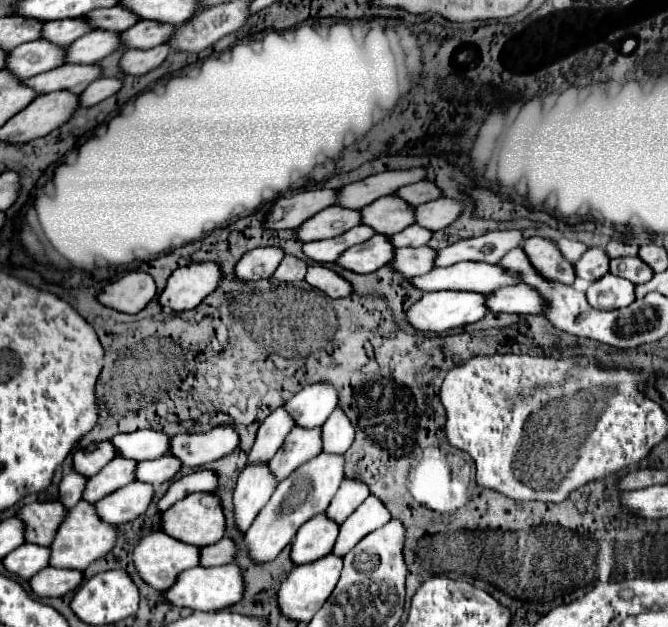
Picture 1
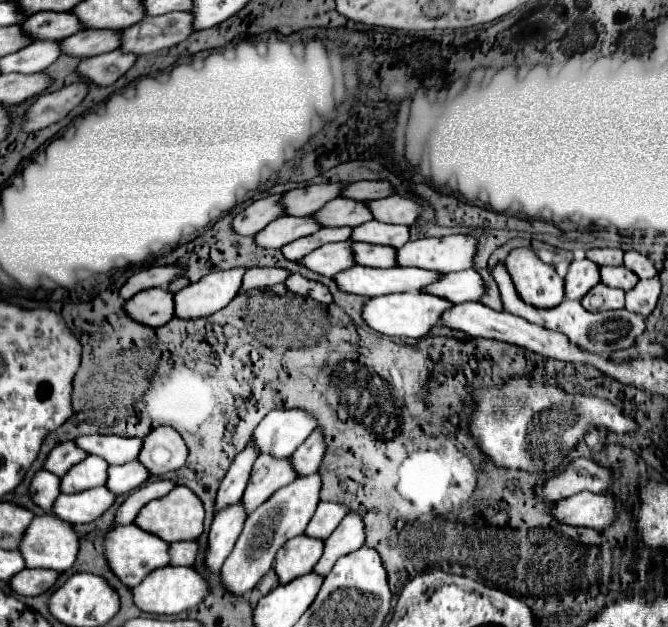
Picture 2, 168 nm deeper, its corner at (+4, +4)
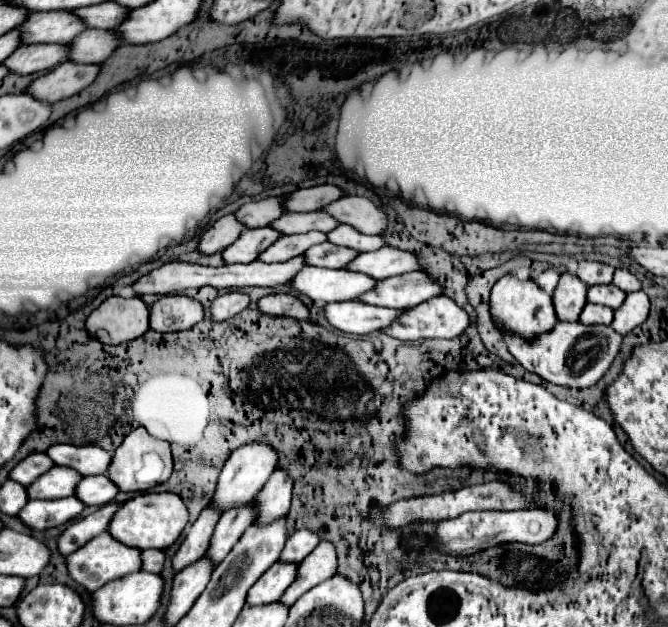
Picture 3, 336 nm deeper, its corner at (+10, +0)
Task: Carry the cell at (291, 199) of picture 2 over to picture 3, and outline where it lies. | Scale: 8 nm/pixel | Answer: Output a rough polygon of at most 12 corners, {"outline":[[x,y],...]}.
{"outline":[[287,195],[245,203],[235,215],[249,229],[285,213]]}

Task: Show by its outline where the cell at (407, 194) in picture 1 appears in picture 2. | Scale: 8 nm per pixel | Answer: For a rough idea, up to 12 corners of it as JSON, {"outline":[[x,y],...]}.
{"outline":[[355,181],[341,197],[355,201],[389,197],[395,191],[387,181]]}

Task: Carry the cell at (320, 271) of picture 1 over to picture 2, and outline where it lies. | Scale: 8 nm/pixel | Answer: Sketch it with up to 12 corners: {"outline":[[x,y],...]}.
{"outline":[[289,275],[285,285],[291,293],[329,305],[329,289],[317,281]]}

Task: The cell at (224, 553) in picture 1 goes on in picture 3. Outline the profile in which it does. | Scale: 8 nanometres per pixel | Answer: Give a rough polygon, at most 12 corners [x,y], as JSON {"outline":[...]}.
{"outline":[[161,549],[143,551],[143,571],[161,573],[167,555]]}

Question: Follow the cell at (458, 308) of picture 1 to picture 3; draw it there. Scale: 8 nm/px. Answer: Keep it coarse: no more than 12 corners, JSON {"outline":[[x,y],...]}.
{"outline":[[363,301],[325,305],[329,323],[353,335],[391,327],[407,309]]}

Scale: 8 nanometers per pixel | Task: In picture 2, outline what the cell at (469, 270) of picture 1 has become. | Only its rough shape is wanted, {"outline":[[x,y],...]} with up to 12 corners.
{"outline":[[353,265],[333,281],[343,293],[377,297],[419,291],[441,273]]}

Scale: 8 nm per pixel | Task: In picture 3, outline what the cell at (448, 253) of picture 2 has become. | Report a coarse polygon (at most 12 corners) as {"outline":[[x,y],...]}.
{"outline":[[387,245],[347,269],[375,279],[421,271],[415,253]]}

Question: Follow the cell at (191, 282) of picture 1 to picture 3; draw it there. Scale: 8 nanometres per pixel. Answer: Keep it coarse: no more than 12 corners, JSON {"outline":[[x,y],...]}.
{"outline":[[109,297],[85,329],[109,345],[149,331],[141,297]]}

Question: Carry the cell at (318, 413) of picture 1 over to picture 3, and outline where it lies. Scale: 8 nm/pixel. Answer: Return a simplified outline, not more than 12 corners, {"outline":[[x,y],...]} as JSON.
{"outline":[[267,441],[237,447],[219,475],[221,511],[251,501],[277,469]]}

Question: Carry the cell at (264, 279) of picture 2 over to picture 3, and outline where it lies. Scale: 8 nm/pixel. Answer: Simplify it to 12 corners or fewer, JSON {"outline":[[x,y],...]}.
{"outline":[[237,289],[211,305],[215,321],[225,321],[249,305],[249,295]]}

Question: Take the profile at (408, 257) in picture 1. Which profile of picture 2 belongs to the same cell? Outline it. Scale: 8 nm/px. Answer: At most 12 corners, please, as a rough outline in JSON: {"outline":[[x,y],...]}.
{"outline":[[353,243],[357,265],[393,267],[395,249]]}

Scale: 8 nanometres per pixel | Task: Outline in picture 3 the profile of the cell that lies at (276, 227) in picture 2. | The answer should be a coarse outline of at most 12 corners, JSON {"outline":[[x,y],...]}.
{"outline":[[273,227],[245,229],[223,251],[225,263],[251,263],[283,235]]}

